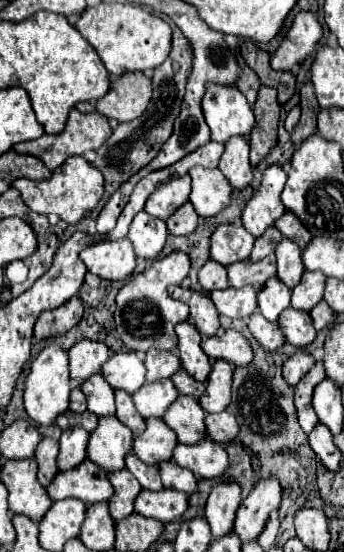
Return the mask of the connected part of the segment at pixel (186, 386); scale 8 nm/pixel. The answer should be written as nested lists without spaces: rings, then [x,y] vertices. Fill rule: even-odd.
[[[185,369],[177,371],[177,375],[171,375],[171,381],[173,381],[173,385],[177,387],[179,393],[193,395],[195,399],[199,399],[199,397],[205,393],[205,383],[195,381],[195,379],[185,371]]]

